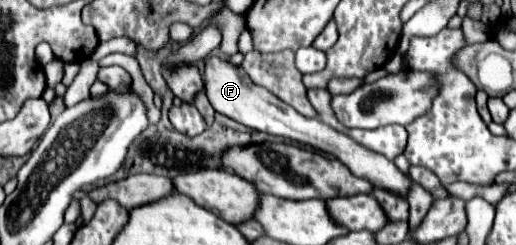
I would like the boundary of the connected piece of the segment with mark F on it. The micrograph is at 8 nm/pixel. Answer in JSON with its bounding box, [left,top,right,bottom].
[203,57,411,199]

